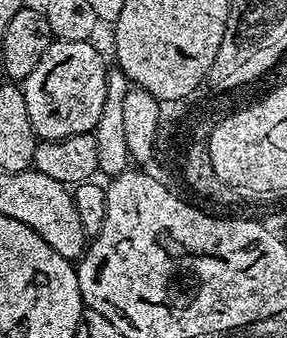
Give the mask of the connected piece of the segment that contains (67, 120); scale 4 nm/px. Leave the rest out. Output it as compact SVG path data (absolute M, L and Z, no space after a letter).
M63 39L51 43L48 53L40 57L40 65L36 65L21 84L30 124L39 140L89 135L100 121L108 64L94 45L90 41Z

